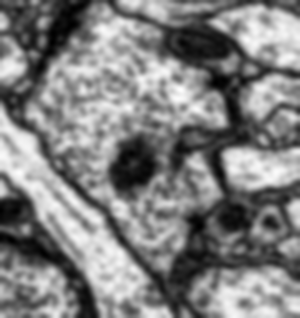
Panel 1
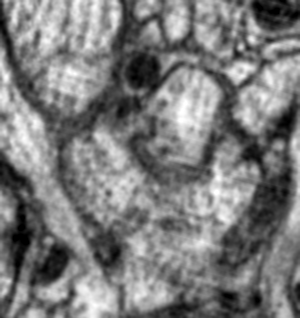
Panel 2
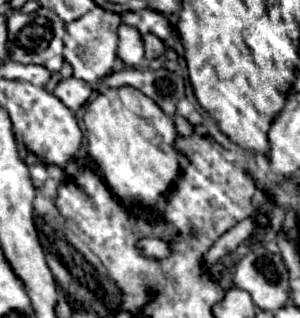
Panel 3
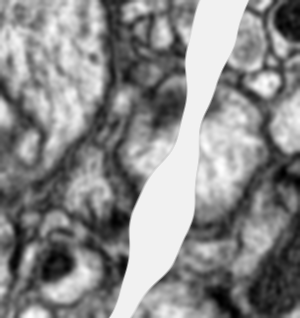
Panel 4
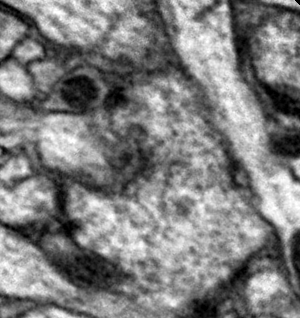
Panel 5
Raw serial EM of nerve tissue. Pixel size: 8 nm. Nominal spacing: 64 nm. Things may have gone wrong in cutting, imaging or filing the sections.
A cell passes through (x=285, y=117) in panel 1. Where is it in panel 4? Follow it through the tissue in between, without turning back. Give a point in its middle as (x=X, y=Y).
(x=265, y=85)

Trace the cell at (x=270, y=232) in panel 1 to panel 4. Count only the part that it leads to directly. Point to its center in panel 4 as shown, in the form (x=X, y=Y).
(x=141, y=28)

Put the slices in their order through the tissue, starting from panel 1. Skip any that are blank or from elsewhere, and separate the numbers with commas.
1, 5, 2, 3, 4

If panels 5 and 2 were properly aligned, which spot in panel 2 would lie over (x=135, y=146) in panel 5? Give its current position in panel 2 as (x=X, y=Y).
(x=149, y=150)

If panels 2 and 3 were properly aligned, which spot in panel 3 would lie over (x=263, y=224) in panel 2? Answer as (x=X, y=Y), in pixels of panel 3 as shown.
(x=58, y=249)

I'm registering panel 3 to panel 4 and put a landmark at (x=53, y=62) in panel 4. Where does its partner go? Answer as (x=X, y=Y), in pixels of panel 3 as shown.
(x=235, y=69)

